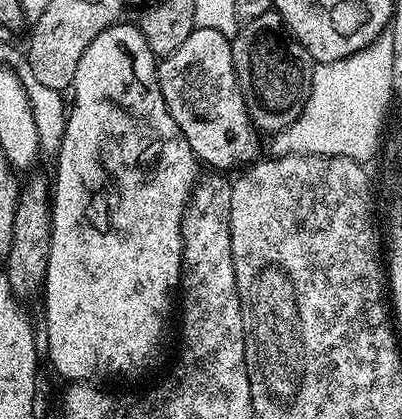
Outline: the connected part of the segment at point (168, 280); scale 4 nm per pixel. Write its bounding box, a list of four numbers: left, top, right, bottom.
[43,22,199,382]

